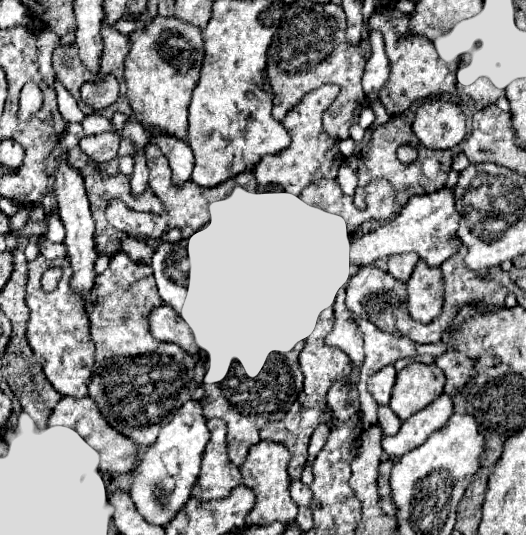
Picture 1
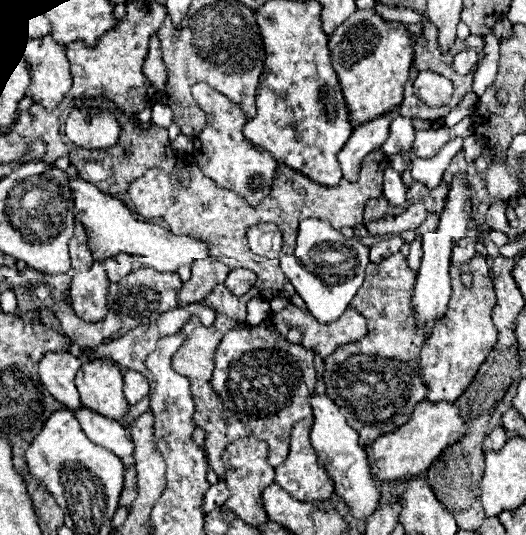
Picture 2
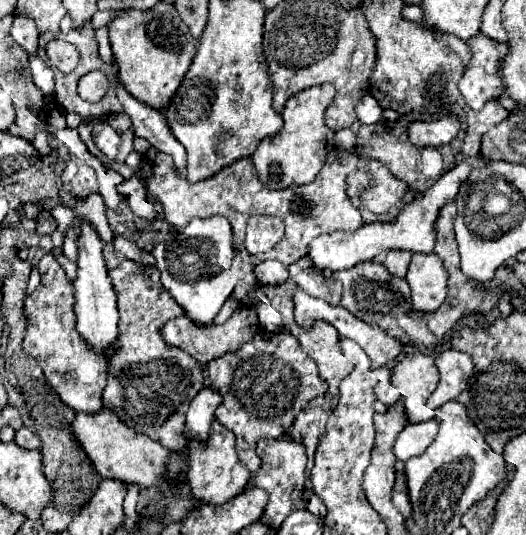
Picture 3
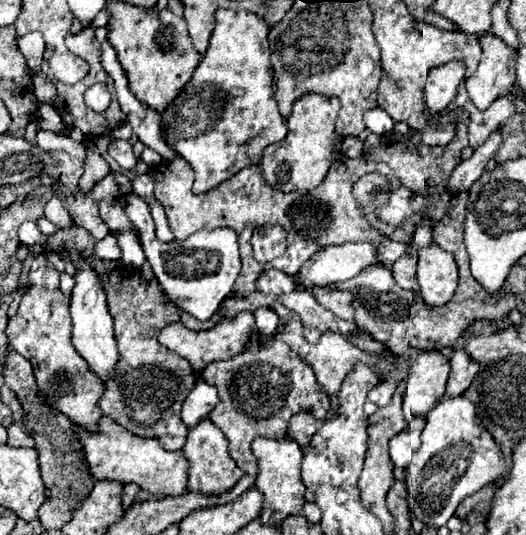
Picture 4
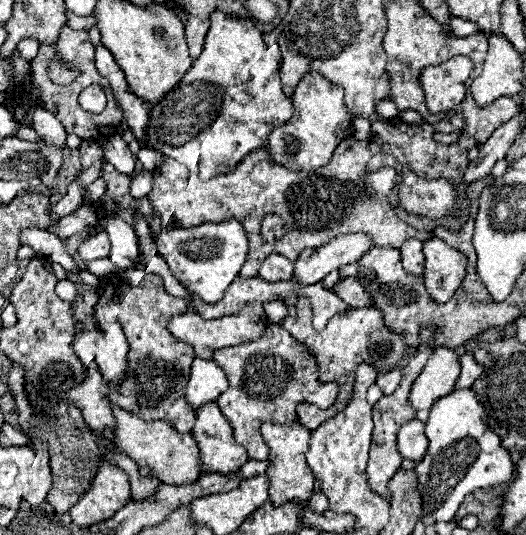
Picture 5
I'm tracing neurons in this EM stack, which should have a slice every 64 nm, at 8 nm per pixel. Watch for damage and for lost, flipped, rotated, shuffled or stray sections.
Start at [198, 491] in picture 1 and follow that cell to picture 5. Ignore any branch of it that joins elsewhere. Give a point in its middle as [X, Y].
[219, 452]

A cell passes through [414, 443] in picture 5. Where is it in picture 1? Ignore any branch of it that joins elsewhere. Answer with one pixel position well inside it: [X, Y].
[414, 432]

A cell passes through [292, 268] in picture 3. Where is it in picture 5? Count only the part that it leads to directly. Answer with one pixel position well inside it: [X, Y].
[349, 291]

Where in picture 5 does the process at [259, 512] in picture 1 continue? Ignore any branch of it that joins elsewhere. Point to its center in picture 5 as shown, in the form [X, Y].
[291, 479]

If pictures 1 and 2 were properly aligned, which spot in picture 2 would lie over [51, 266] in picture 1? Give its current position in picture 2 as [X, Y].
[467, 267]

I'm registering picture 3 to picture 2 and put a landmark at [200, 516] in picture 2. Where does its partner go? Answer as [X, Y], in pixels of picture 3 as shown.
[324, 519]

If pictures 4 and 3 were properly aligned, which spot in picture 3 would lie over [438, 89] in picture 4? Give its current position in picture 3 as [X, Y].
[432, 91]

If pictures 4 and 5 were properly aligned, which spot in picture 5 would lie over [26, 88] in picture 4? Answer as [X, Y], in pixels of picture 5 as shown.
[21, 90]

